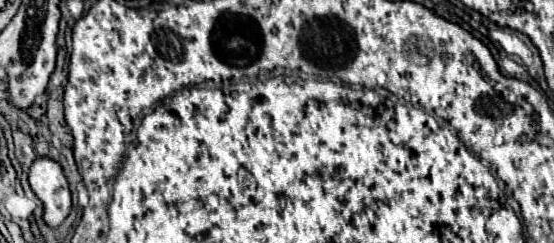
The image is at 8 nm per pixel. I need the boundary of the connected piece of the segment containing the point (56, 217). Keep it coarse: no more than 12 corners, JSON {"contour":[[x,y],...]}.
{"contour":[[39,157],[29,183],[45,205],[45,221],[59,227],[71,211],[63,167]]}

